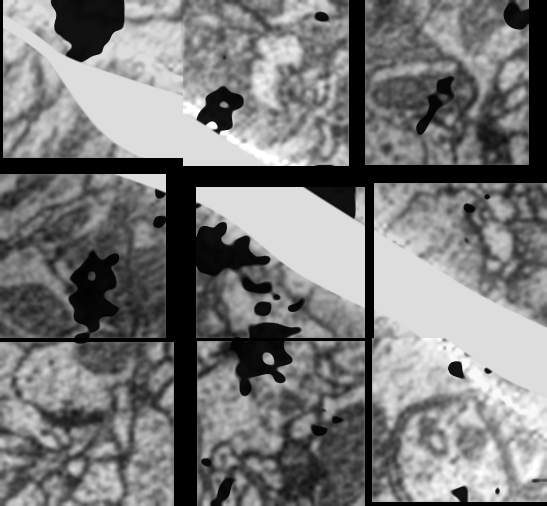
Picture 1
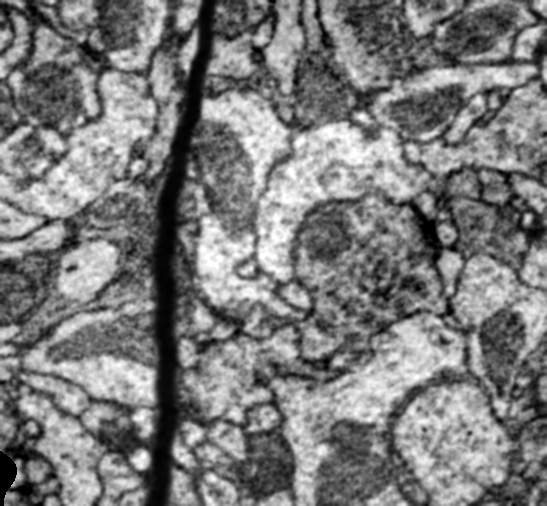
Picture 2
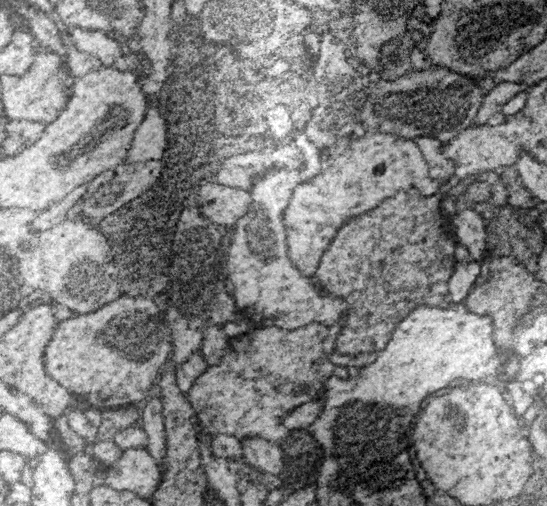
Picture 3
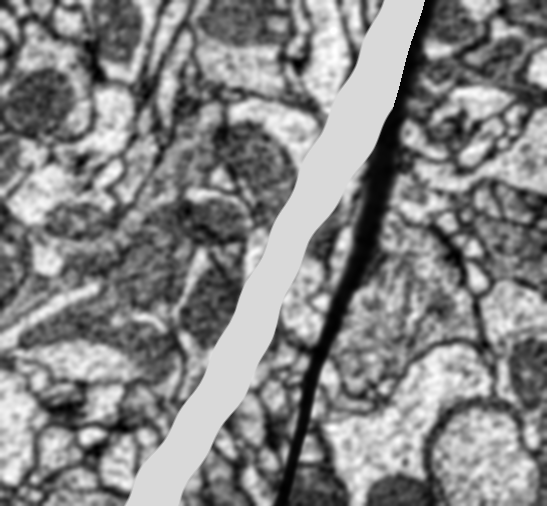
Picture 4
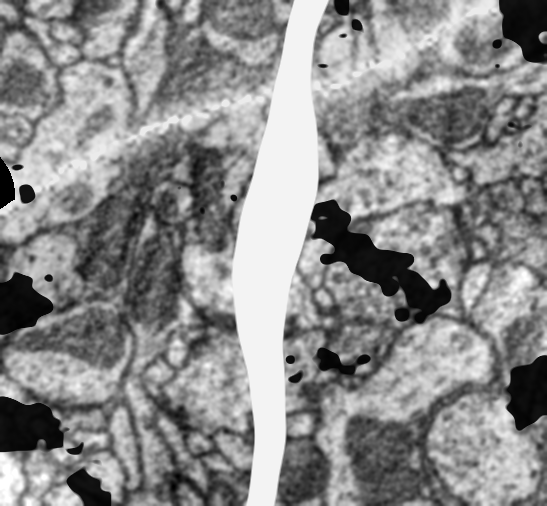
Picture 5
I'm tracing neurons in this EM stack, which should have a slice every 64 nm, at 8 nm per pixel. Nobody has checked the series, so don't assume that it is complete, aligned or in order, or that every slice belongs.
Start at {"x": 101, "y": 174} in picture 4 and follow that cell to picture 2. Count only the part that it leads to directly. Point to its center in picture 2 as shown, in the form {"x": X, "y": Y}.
{"x": 136, "y": 167}

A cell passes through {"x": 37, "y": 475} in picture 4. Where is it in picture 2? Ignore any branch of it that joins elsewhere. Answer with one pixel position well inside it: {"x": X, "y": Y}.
{"x": 115, "y": 473}

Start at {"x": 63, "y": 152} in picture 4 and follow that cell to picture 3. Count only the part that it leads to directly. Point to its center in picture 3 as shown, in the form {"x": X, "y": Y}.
{"x": 92, "y": 135}

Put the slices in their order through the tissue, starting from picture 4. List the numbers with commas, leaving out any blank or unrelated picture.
4, 2, 5, 3, 1

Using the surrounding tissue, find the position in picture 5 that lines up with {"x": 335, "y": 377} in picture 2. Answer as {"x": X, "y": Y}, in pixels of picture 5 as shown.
{"x": 358, "y": 385}

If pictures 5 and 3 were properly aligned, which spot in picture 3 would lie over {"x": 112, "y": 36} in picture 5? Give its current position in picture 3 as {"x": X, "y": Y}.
{"x": 125, "y": 43}

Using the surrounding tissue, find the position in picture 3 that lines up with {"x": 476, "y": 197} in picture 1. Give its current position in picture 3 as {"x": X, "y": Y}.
{"x": 452, "y": 183}

